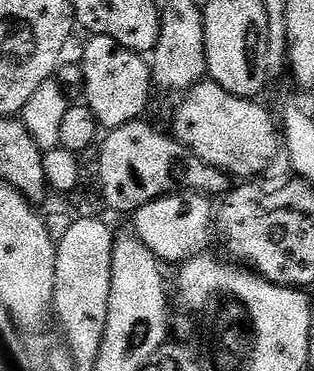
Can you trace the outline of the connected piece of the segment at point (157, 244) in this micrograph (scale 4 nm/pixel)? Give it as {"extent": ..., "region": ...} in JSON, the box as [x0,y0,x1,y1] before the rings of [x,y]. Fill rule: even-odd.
{"extent":[133,192,216,263],"region":[[[179,192],[175,195],[166,195],[148,202],[142,209],[133,214],[133,232],[161,262],[177,263],[188,262],[197,258],[214,227],[216,211],[213,203],[207,196],[199,192]]]}

